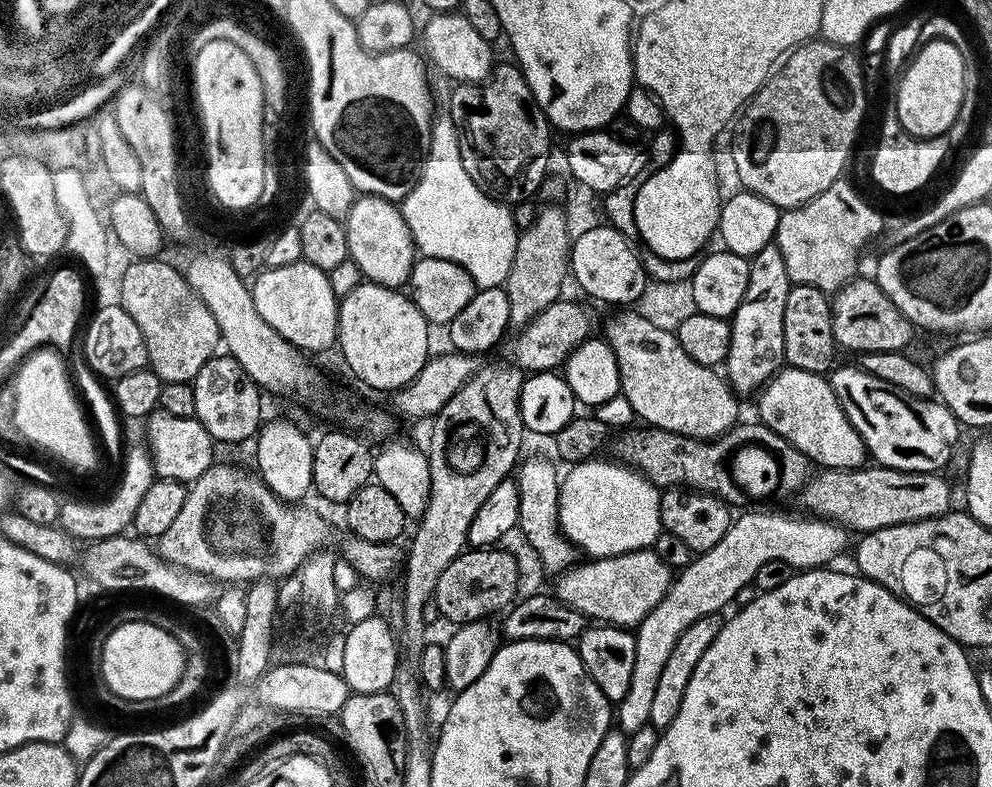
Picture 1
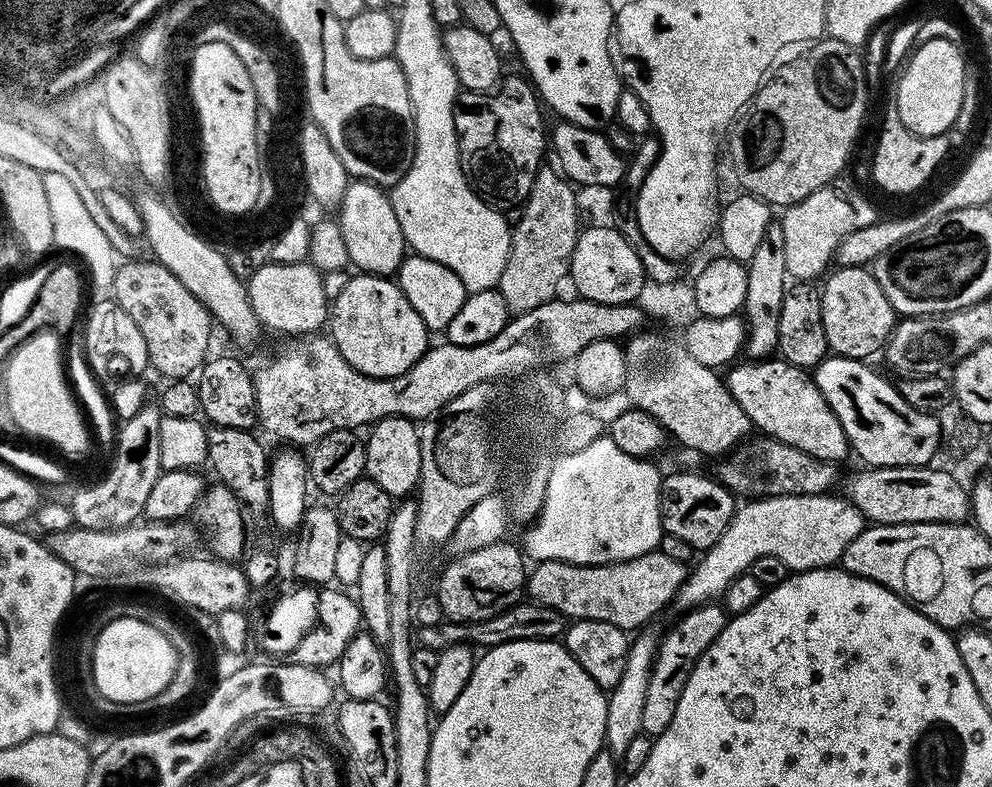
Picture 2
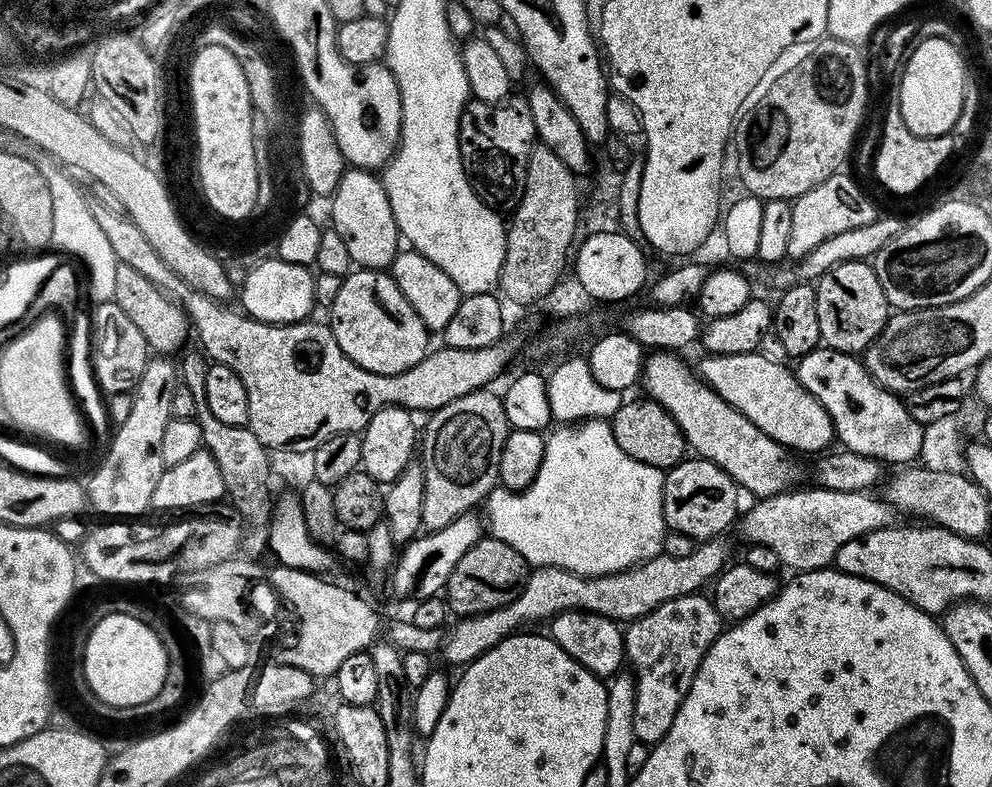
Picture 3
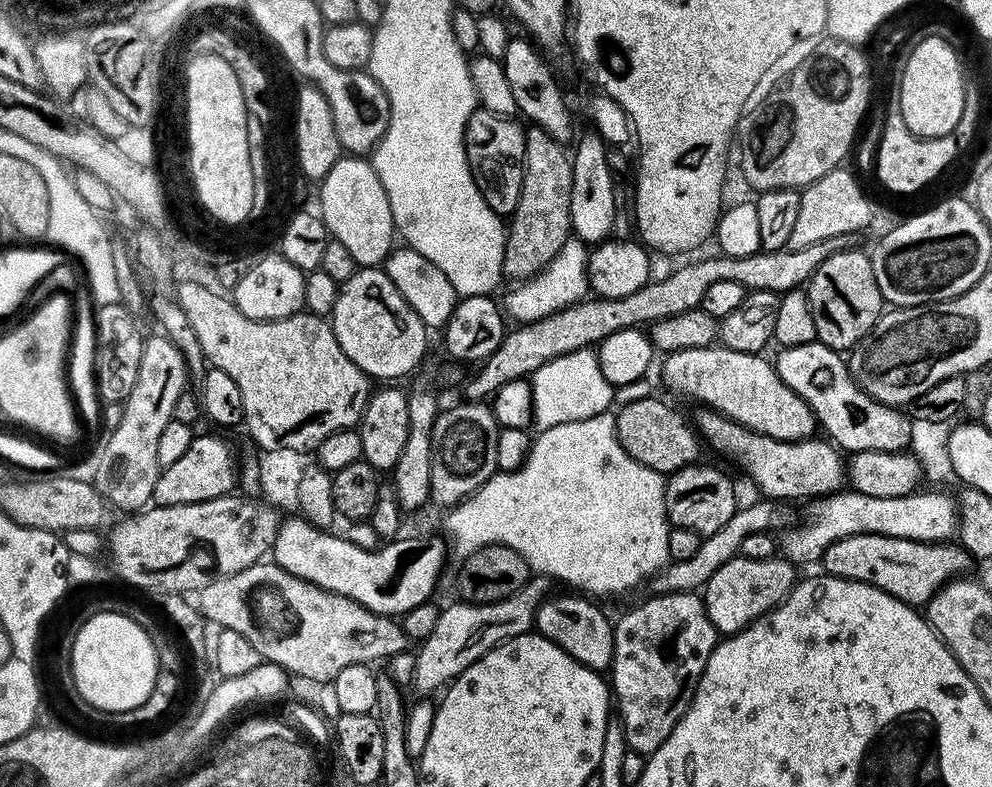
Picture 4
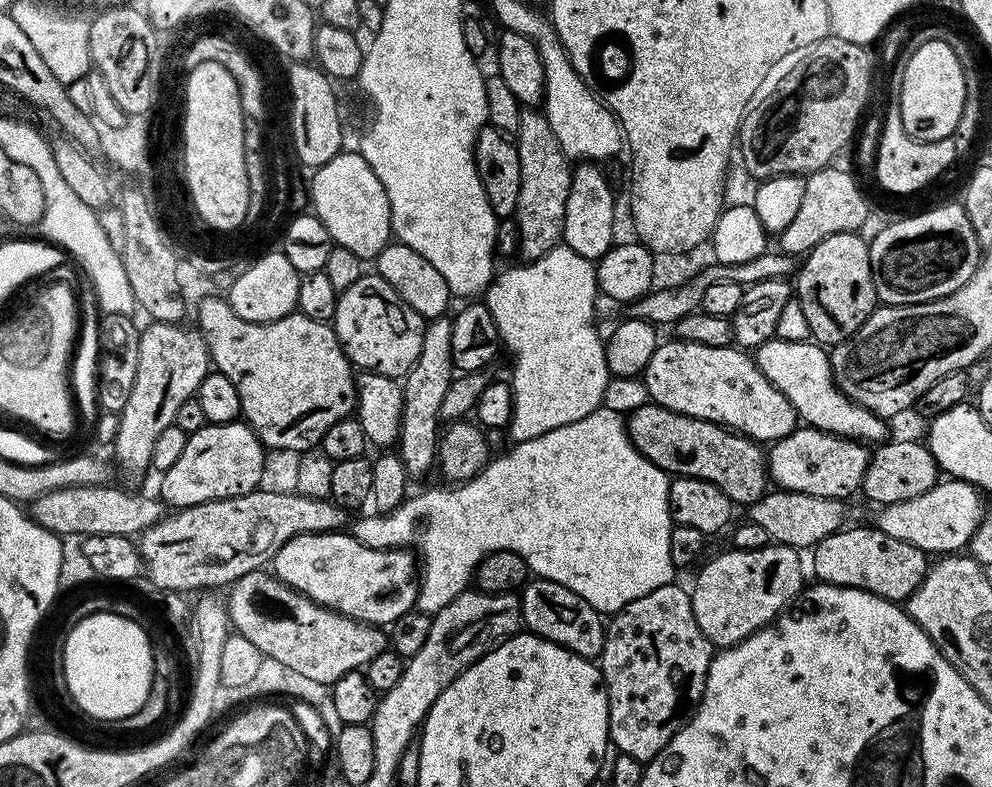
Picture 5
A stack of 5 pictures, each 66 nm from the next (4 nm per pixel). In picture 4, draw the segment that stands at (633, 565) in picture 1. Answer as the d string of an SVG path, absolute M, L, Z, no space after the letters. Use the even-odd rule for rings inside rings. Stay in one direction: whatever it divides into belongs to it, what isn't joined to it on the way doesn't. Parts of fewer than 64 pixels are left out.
M756 498L753 504L748 504L745 508L744 505L737 507L734 518L730 518L730 522L726 522L726 526L722 526L722 530L714 530L714 534L703 537L698 550L692 557L686 558L686 562L673 560L651 577L651 591L659 594L662 592L696 592L703 589L704 585L710 582L710 578L714 578L714 573L721 566L726 566L726 562L730 562L735 556L740 555L743 539L748 538L750 534L772 532L780 527L783 529L789 523L789 521L787 522L788 512L784 508L787 507L783 503L767 498ZM536 574L528 579L522 590L518 590L518 594L510 594L510 598L489 604L455 602L449 608L445 607L438 618L438 626L434 626L434 634L423 640L419 645L420 652L415 653L416 666L411 687L424 692L420 694L439 693L503 640L533 631L538 606L550 592L548 584L549 577Z

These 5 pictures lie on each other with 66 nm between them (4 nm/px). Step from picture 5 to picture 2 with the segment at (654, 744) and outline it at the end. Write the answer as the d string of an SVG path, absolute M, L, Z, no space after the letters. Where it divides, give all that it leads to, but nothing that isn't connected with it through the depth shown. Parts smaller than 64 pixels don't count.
M719 603L703 604L700 608L689 608L684 616L665 636L661 635L656 650L656 661L650 674L650 687L646 690L646 703L642 709L642 733L653 738L660 736L670 721L674 710L678 710L678 698L686 690L686 682L702 654L722 634L728 625L729 613Z

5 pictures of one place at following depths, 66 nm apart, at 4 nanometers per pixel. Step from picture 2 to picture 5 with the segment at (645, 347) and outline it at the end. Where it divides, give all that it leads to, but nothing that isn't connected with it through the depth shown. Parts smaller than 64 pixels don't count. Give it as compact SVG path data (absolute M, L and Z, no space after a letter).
M798 426L789 436L775 441L769 448L766 452L767 469L771 483L777 489L842 501L861 491L870 455L861 441Z

